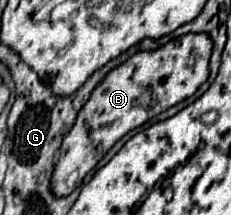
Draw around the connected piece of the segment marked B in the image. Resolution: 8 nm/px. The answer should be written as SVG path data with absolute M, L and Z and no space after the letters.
M185 34L157 50L141 50L127 62L115 66L95 86L83 110L79 110L75 126L63 136L59 160L51 176L51 192L59 198L71 194L121 136L193 96L209 78L211 48L211 38L207 34Z

